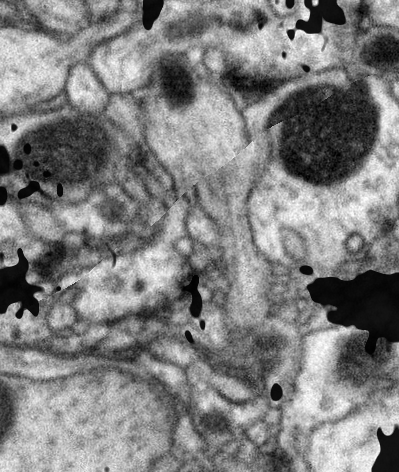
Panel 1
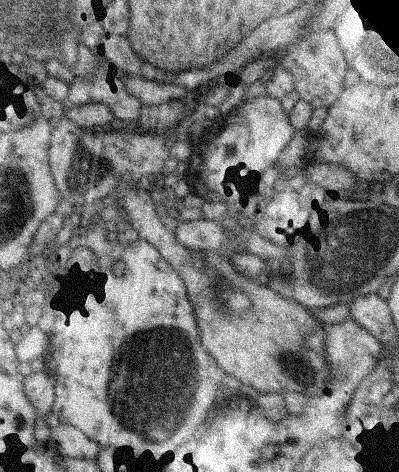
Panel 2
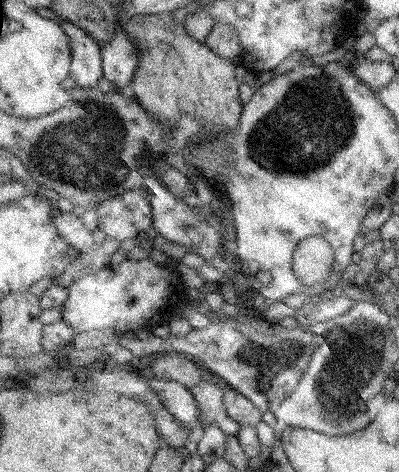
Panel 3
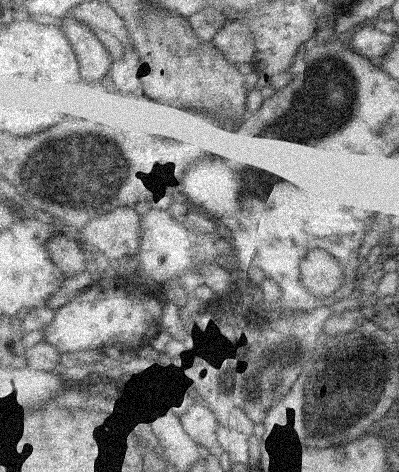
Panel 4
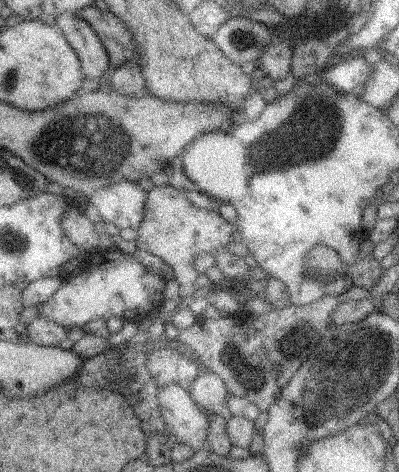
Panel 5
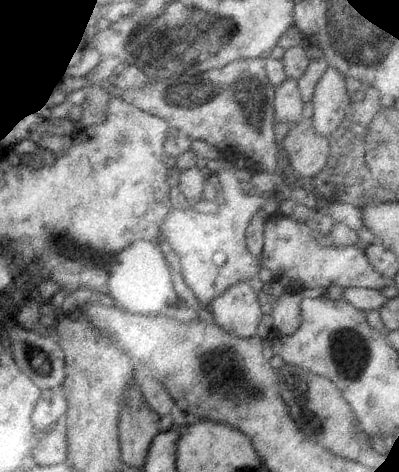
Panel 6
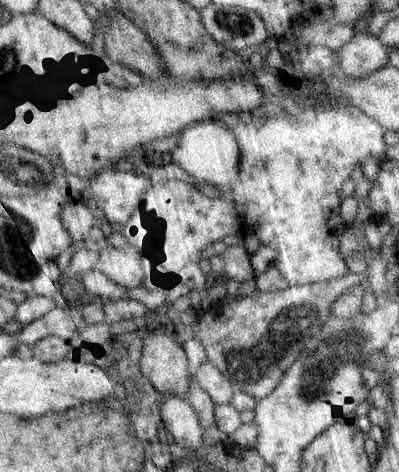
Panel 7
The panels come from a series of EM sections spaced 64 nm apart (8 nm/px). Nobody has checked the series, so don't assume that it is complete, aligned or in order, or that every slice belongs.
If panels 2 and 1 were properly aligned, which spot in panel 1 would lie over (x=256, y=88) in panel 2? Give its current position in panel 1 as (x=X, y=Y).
(x=83, y=328)

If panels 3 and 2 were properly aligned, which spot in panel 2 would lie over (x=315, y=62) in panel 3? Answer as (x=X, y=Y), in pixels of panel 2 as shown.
(x=182, y=441)

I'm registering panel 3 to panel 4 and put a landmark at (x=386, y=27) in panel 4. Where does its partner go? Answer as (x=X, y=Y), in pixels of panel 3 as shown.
(x=373, y=52)

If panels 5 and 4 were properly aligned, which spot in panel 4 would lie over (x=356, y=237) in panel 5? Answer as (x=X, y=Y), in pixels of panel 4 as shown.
(x=353, y=247)

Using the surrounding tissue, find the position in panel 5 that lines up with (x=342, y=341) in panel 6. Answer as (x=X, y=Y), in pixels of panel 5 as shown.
(x=23, y=246)

